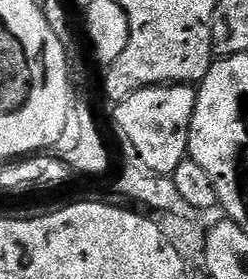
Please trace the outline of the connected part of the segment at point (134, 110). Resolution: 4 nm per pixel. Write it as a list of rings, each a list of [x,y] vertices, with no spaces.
[[[169,83],[137,89],[137,93],[129,93],[129,97],[114,104],[111,123],[115,126],[115,135],[128,161],[153,175],[174,176],[179,162],[188,158],[187,142],[195,112],[196,94],[194,86]]]

